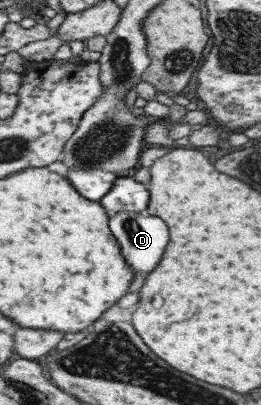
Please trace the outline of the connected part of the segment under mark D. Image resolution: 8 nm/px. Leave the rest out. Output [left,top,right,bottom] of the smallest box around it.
[108,211,167,271]

